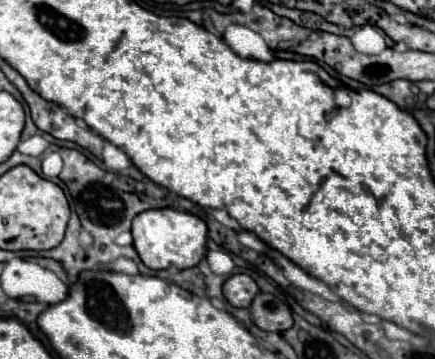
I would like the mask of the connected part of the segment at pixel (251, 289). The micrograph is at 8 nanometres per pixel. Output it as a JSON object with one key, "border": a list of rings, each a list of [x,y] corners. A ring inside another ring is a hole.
{"border":[[[233,274],[223,284],[223,294],[227,302],[237,308],[249,308],[257,292],[259,292],[257,284],[247,274]]]}

